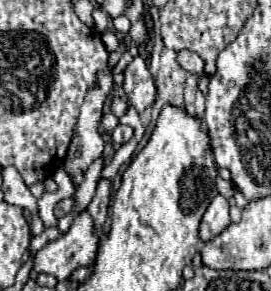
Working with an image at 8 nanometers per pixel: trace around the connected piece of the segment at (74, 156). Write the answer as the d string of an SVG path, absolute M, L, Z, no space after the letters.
M109 73L99 75L99 87L87 93L87 99L81 107L81 115L73 129L73 139L65 157L67 175L71 177L75 189L83 183L87 167L101 157L105 141L99 133L99 119L103 117L103 105L111 91L113 79Z

